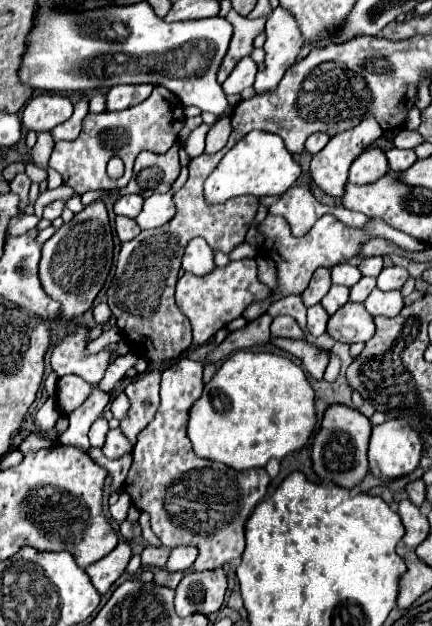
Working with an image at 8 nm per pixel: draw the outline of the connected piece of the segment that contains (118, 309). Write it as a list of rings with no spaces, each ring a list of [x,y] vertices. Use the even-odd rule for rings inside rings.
[[[222,152],[216,154],[200,154],[190,160],[190,176],[188,182],[174,194],[176,202],[176,216],[166,222],[160,228],[142,230],[134,240],[124,242],[116,266],[116,278],[108,290],[108,306],[112,314],[118,320],[118,328],[130,348],[134,352],[152,352],[150,356],[150,370],[140,374],[134,382],[126,386],[126,396],[130,400],[130,412],[128,418],[120,422],[120,430],[130,438],[130,442],[136,442],[136,434],[154,418],[158,410],[158,386],[160,386],[160,364],[162,354],[168,352],[168,360],[180,356],[188,346],[192,344],[192,326],[188,318],[180,312],[174,300],[174,288],[180,272],[180,262],[184,256],[184,246],[200,236],[210,242],[210,246],[216,252],[228,254],[234,246],[244,242],[244,236],[248,232],[250,222],[256,216],[258,210],[258,198],[256,196],[240,196],[232,198],[224,204],[208,204],[204,198],[204,180],[210,176],[210,172],[218,166],[222,160]]]

